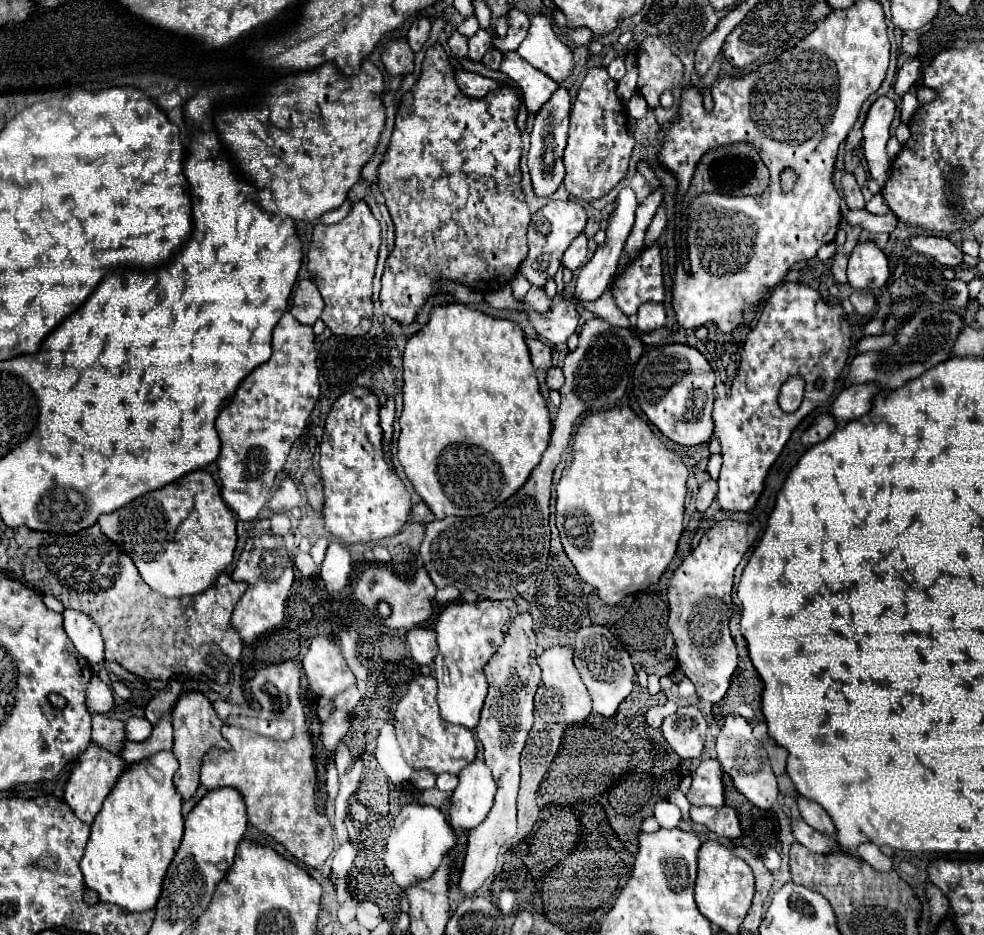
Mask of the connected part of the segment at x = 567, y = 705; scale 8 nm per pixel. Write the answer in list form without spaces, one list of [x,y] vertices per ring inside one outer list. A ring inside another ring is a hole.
[[[550,646],[544,652],[538,654],[538,662],[542,668],[542,682],[538,686],[534,706],[542,720],[558,720],[564,724],[582,724],[588,714],[592,714],[590,708],[590,694],[580,680],[580,674],[572,662],[572,648],[570,646]]]

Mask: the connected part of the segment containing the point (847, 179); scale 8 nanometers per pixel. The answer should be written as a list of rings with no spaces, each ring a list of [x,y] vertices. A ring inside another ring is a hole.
[[[844,172],[840,186],[842,186],[842,196],[844,196],[846,204],[850,206],[850,210],[864,208],[864,204],[866,204],[866,202],[864,202],[864,196],[862,196],[858,184],[856,184],[856,178],[854,178],[850,172]]]

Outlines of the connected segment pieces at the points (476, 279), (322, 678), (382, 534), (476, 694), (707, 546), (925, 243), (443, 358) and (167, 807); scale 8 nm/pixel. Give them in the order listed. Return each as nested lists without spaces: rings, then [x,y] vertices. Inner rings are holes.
[[[434,44],[426,50],[422,74],[414,88],[402,96],[390,146],[378,168],[378,188],[386,198],[386,208],[396,228],[394,250],[388,254],[380,302],[384,314],[410,324],[424,300],[436,292],[434,278],[454,278],[478,292],[494,292],[510,284],[528,254],[526,228],[530,210],[522,192],[520,152],[522,136],[516,126],[518,94],[512,86],[502,86],[484,98],[468,98],[454,80],[454,68],[444,46]]]
[[[326,636],[312,638],[302,662],[310,688],[318,696],[334,698],[354,682],[354,674],[348,668],[340,648]]]
[[[356,386],[336,398],[326,418],[324,436],[320,444],[320,478],[324,486],[324,528],[344,544],[374,542],[374,540],[384,540],[400,534],[412,508],[410,494],[406,492],[402,480],[396,474],[392,474],[388,470],[388,464],[384,462],[382,428],[378,424],[378,410],[380,410],[380,402],[376,394],[368,388]]]
[[[478,600],[478,602],[452,602],[448,604],[438,622],[438,656],[434,660],[434,672],[438,680],[438,706],[440,716],[452,724],[474,730],[480,720],[482,702],[488,690],[482,666],[494,654],[504,640],[504,626],[510,618],[510,610],[502,602]]]
[[[720,520],[704,532],[692,554],[678,566],[668,586],[670,616],[668,628],[676,642],[678,664],[684,674],[696,684],[696,694],[712,704],[718,704],[728,686],[730,676],[738,666],[738,650],[730,636],[728,622],[732,616],[732,582],[734,570],[750,544],[760,532],[758,520],[746,524],[738,520]]]
[[[912,234],[908,242],[910,242],[910,248],[936,258],[944,266],[958,266],[962,262],[962,250],[960,248],[956,250],[956,246],[944,236]]]
[[[450,302],[444,306],[432,306],[426,326],[408,338],[406,348],[404,348],[402,366],[404,366],[404,388],[402,388],[404,408],[402,408],[402,416],[400,416],[402,432],[398,438],[398,460],[400,460],[408,480],[412,482],[414,490],[422,496],[422,500],[432,508],[436,518],[488,514],[500,502],[510,498],[528,480],[528,474],[540,462],[540,458],[542,458],[542,454],[550,442],[550,430],[552,430],[550,414],[548,414],[546,400],[540,394],[536,374],[532,370],[532,362],[530,362],[530,354],[528,354],[528,346],[526,346],[522,328],[518,324],[514,324],[512,320],[488,316],[484,312],[478,312],[474,308],[468,308],[464,304],[456,304],[456,302]]]
[[[158,752],[152,758],[132,764],[120,776],[116,786],[104,800],[102,810],[96,814],[92,822],[90,840],[80,860],[84,884],[88,890],[94,890],[98,894],[100,902],[122,906],[128,912],[146,912],[150,908],[156,908],[156,902],[162,894],[162,882],[164,882],[166,870],[180,846],[182,830],[184,830],[180,794],[172,784],[172,776],[176,770],[178,770],[176,756],[172,752]]]

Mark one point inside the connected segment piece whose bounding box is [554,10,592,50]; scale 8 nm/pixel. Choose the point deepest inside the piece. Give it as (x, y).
(581, 37)

